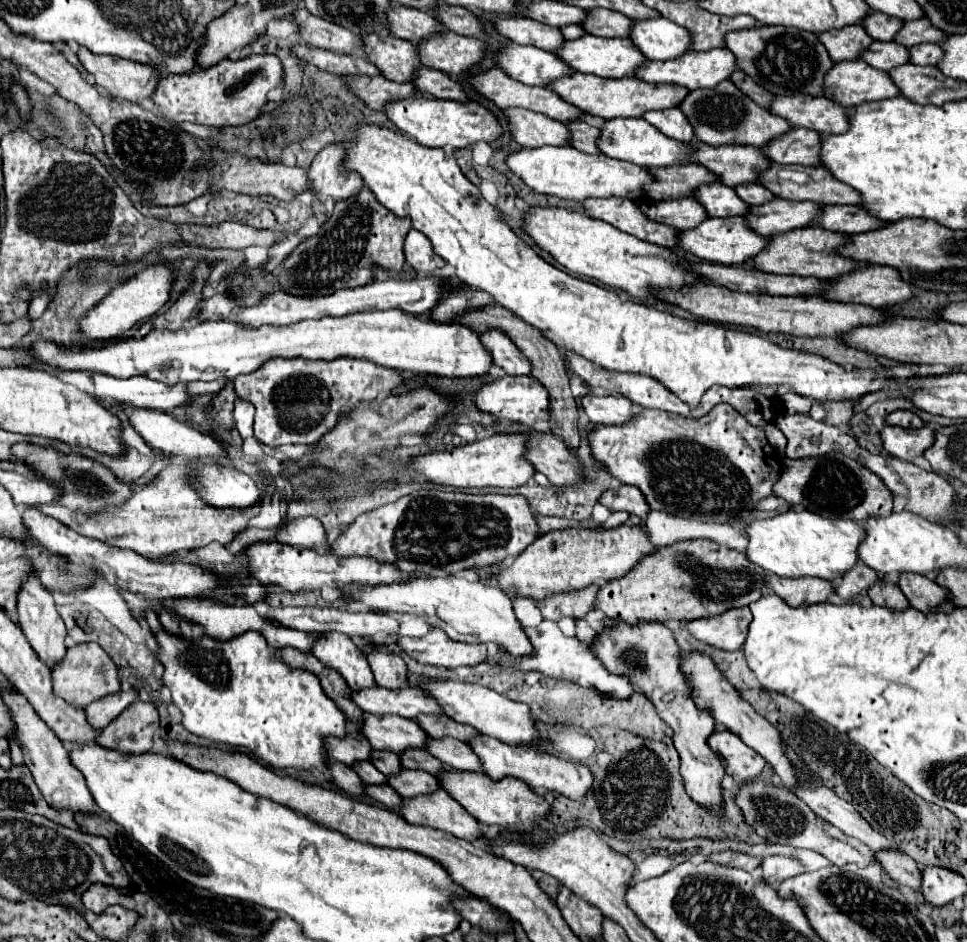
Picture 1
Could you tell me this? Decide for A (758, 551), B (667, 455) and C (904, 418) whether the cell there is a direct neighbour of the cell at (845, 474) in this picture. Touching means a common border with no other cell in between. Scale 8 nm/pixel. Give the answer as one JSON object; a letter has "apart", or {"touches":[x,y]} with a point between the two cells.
{"A":{"touches":[826,516]},"B":{"touches":[775,483]},"C":"apart"}

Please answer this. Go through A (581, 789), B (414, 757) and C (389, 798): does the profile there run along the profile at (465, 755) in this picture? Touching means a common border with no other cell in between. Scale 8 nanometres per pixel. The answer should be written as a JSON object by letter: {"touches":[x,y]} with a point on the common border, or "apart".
{"A":{"touches":[477,756]},"B":{"touches":[437,758]},"C":"apart"}

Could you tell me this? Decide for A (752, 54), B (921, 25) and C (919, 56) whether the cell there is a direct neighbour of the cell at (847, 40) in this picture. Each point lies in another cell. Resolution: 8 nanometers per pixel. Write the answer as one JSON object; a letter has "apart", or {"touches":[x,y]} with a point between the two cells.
{"A":{"touches":[826,49]},"B":"apart","C":"apart"}

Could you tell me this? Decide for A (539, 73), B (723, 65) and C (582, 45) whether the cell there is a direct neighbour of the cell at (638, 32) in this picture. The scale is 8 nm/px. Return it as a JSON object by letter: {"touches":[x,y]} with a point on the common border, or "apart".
{"A":"apart","B":{"touches":[670,59]},"C":{"touches":[639,48]}}

